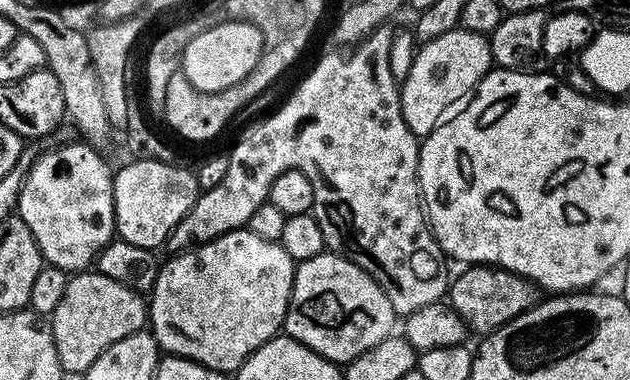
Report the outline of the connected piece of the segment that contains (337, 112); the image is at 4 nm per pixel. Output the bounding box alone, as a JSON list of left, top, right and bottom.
[168,23,451,318]

